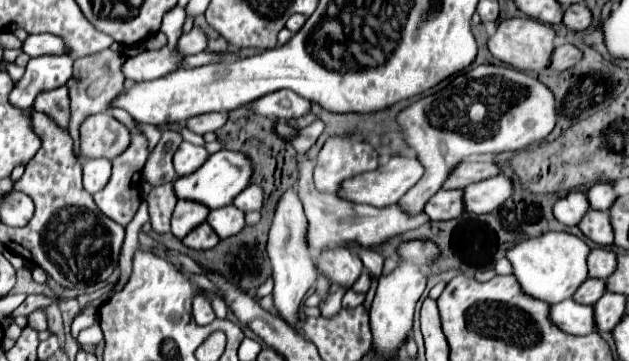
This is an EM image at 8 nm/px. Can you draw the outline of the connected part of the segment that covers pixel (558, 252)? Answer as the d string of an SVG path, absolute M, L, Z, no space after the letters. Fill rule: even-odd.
M546 232L538 238L528 238L526 242L510 248L506 252L506 258L510 260L514 276L518 278L524 294L530 294L532 298L538 298L546 304L556 304L572 298L576 288L588 278L588 252L590 248L586 242L568 232Z

